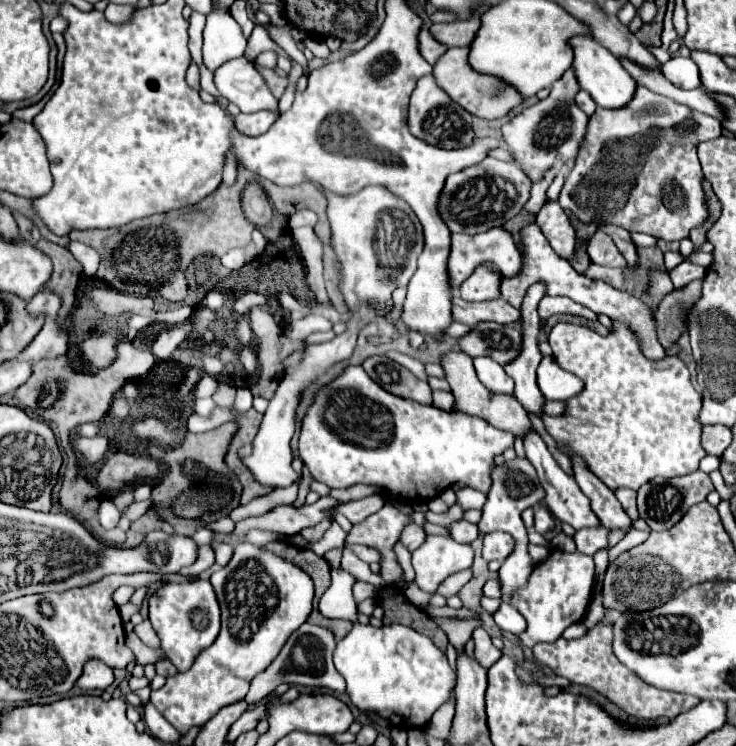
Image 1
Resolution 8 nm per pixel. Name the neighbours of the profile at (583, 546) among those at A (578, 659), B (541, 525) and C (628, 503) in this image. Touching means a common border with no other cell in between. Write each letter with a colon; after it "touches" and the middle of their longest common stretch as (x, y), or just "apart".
A: apart
B: apart
C: apart

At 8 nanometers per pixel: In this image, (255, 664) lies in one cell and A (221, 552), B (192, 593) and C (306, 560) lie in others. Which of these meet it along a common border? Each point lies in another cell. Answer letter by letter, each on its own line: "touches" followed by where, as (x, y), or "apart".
A: touches (229, 559)
B: touches (219, 625)
C: touches (303, 570)

